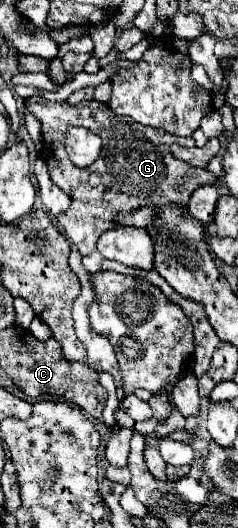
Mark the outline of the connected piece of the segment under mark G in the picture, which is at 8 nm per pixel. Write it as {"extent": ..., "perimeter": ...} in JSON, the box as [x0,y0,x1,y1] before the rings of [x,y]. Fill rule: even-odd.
{"extent":[26,97,218,255],"perimeter":[[[30,97],[26,99],[26,107],[42,121],[42,159],[48,165],[50,179],[72,197],[70,209],[58,215],[58,225],[82,255],[96,251],[98,237],[108,229],[116,229],[120,215],[128,215],[148,205],[186,205],[196,187],[218,183],[218,177],[210,171],[174,159],[174,155],[170,153],[170,145],[182,143],[182,137],[170,135],[162,129],[140,125],[130,117],[118,117],[110,111],[108,105],[94,99],[70,105],[66,101],[46,101],[42,97]],[[72,125],[86,127],[102,139],[100,159],[96,159],[86,169],[72,165],[66,157],[64,135]],[[94,173],[100,177],[98,185],[90,185],[90,175]]]}

